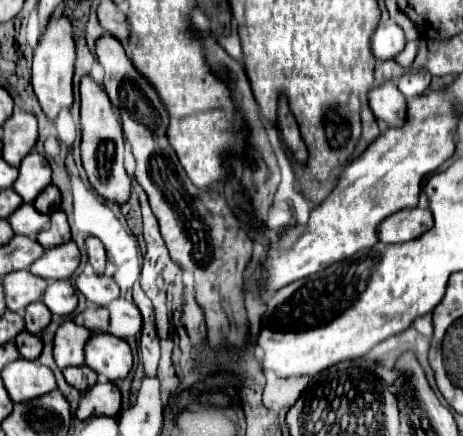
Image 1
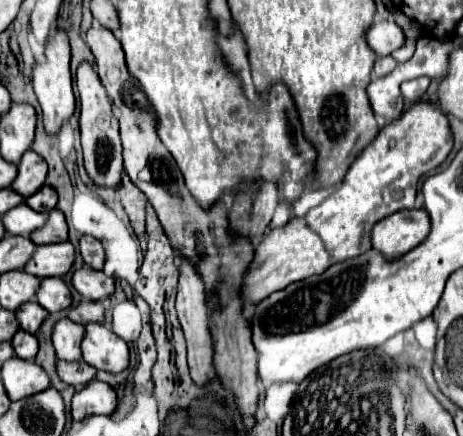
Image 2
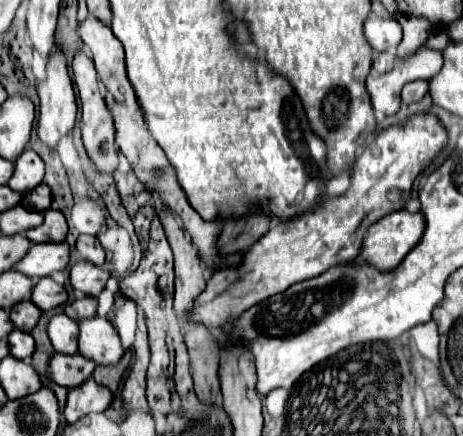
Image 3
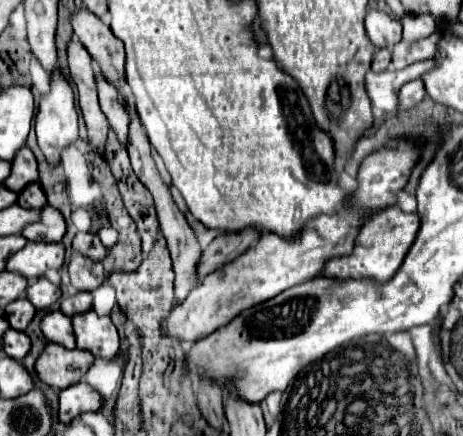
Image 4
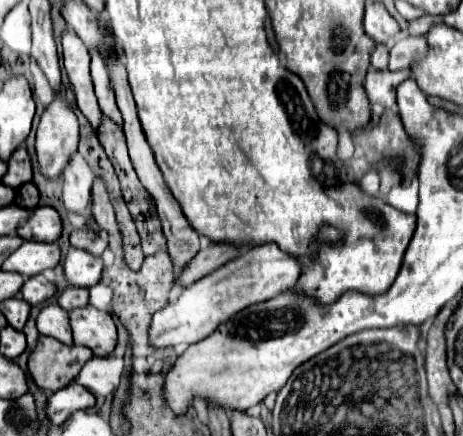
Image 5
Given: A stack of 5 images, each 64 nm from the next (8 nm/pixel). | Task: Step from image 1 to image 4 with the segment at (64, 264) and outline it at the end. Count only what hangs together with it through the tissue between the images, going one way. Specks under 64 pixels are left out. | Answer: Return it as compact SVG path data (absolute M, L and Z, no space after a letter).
M28 242L20 252L8 258L6 270L18 272L28 280L42 276L50 268L60 268L64 264L64 244L48 242Z

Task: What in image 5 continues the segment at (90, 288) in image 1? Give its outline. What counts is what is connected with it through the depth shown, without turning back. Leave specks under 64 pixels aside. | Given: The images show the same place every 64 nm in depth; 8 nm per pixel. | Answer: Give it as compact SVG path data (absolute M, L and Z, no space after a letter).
M70 248L62 266L64 266L64 276L70 284L90 288L100 280L102 258L92 256L90 252L84 252L80 248Z

